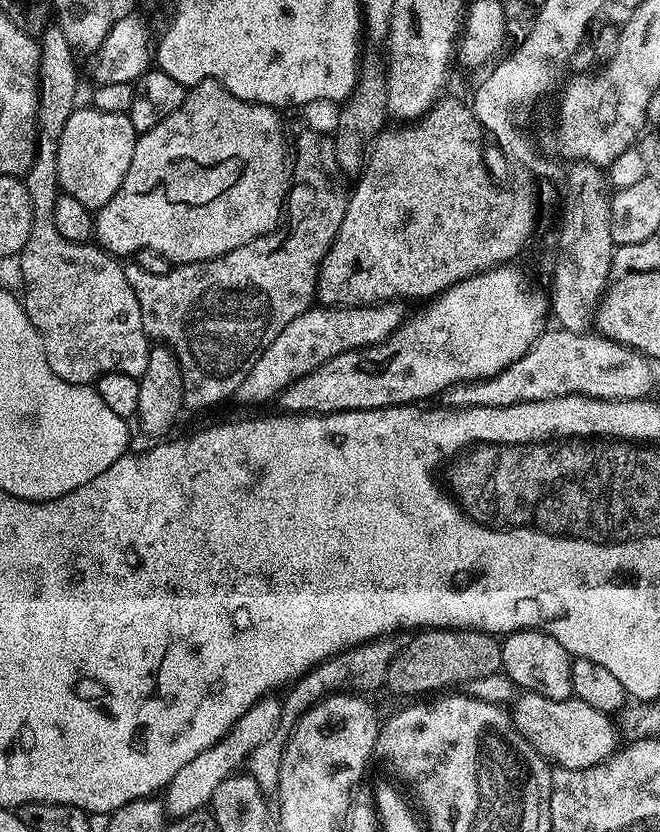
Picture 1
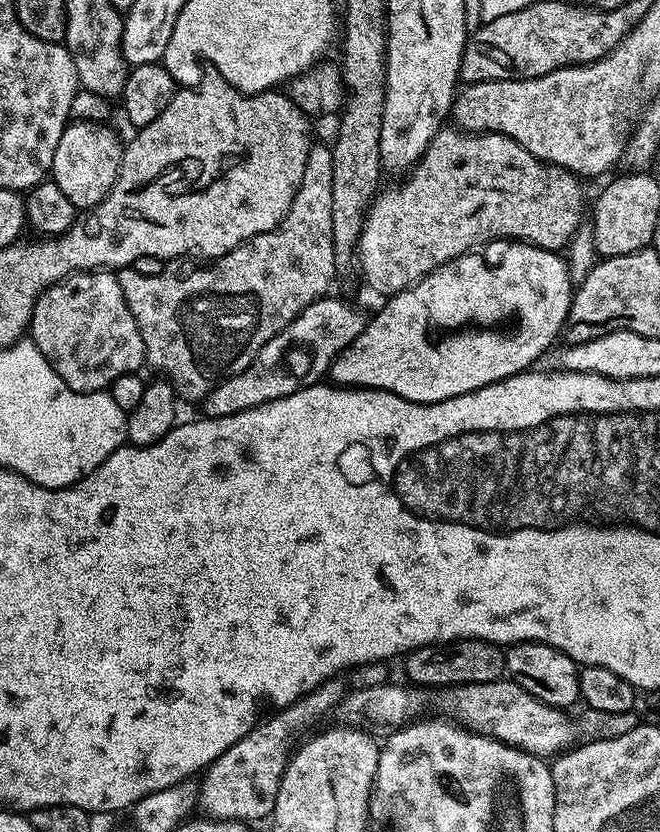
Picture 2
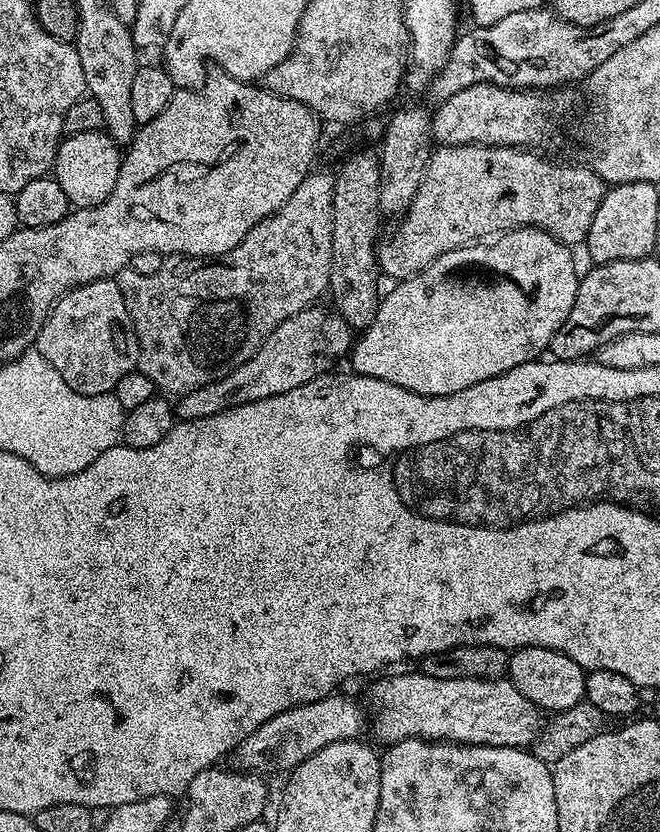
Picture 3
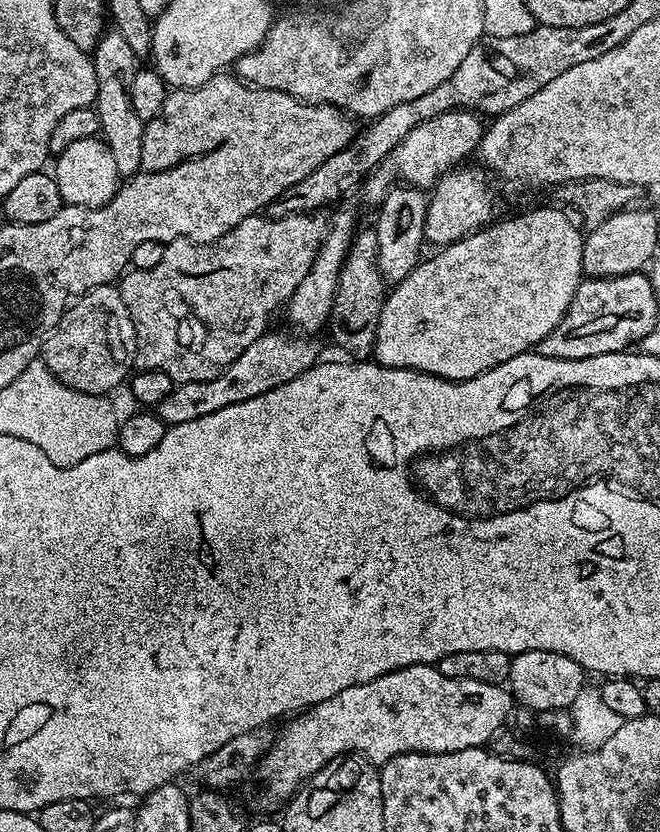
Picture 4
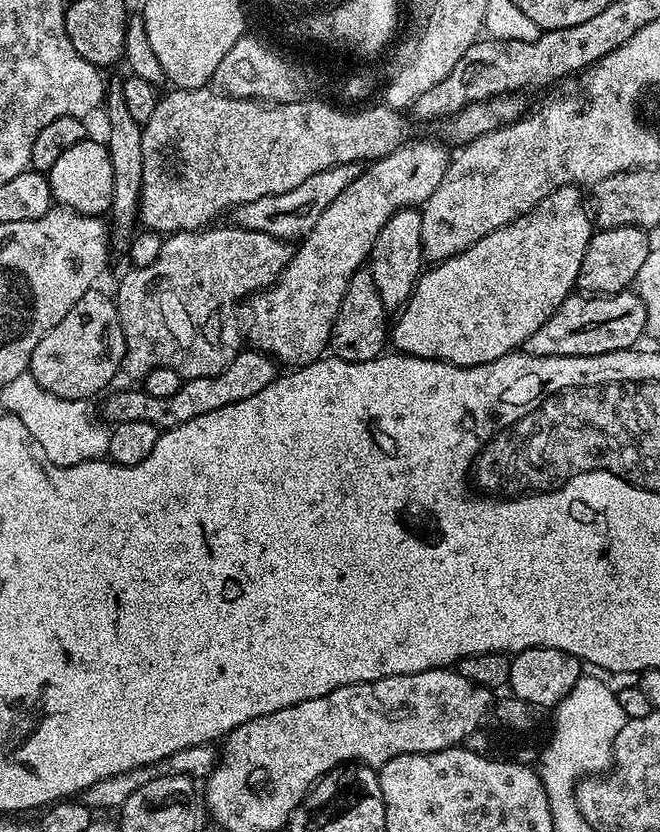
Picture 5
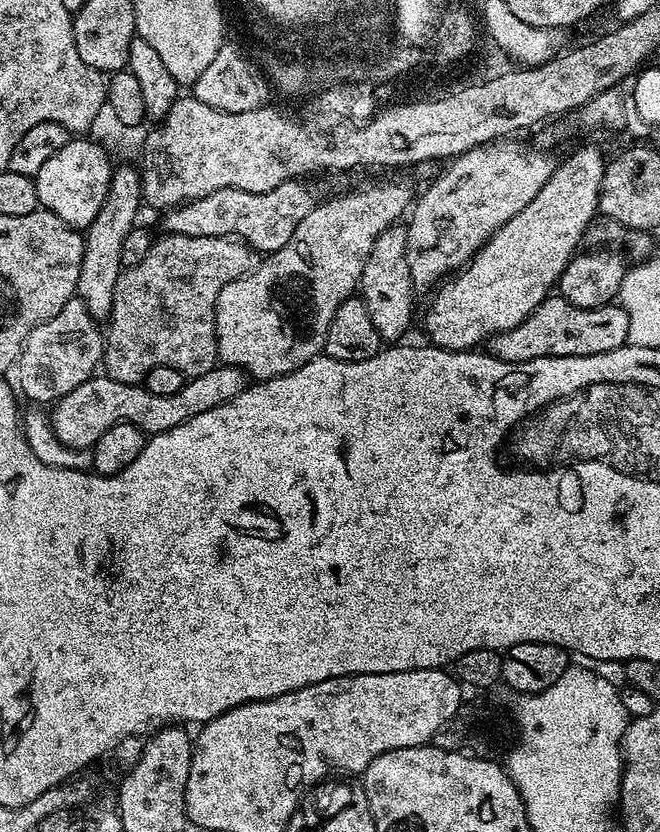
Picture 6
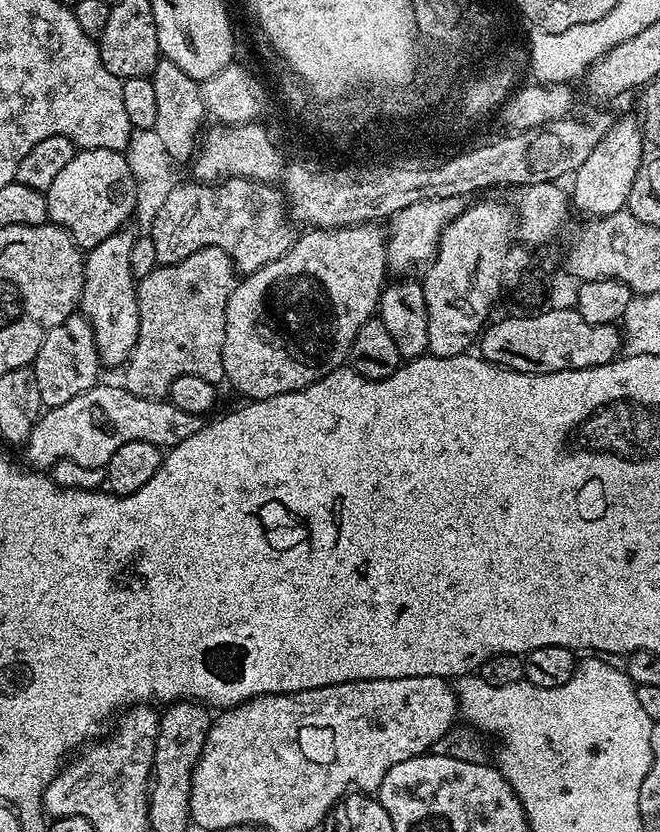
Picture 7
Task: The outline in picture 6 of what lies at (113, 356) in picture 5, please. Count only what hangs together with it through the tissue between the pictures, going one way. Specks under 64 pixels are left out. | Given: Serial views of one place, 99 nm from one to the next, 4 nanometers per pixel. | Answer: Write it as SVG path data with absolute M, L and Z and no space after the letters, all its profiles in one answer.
M79 298L68 300L56 317L37 325L18 360L21 386L28 388L32 384L28 392L30 399L37 400L40 406L51 405L97 375L96 367L104 356L104 336L99 327L96 317Z

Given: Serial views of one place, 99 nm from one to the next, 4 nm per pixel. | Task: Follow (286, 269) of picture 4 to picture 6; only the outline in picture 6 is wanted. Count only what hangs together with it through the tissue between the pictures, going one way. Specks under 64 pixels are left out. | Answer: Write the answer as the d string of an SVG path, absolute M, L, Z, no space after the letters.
M164 234L161 240L157 239L152 245L152 251L148 257L142 262L138 262L138 266L127 269L122 276L122 304L124 300L124 312L130 319L136 320L128 328L128 333L124 336L124 341L120 344L120 357L116 360L115 379L121 380L124 384L140 384L147 381L148 376L152 373L153 368L166 366L167 368L177 368L179 372L183 372L185 368L192 368L192 364L200 364L200 360L196 360L196 356L204 356L204 352L200 352L200 348L208 348L208 340L212 340L212 336L216 333L216 303L218 296L222 293L222 288L227 283L233 283L238 279L242 279L248 273L257 267L258 256L253 249L247 244L227 236L181 236L179 234Z

